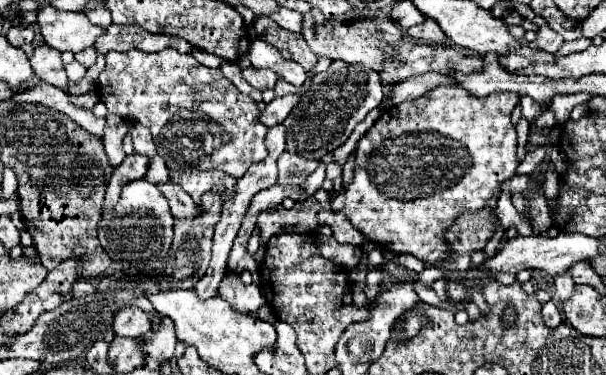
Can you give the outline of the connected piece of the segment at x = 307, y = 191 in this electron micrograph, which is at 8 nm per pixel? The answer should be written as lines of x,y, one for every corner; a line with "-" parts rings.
320,163
318,169
316,169
316,171
314,171
314,173
312,173
312,175
310,175
302,185
300,185
300,189
302,189
302,193
304,193
300,201
308,199
312,193
316,193
316,191
320,189
320,185
322,185
322,181
324,181
324,177
326,177
324,173
326,173
326,165

